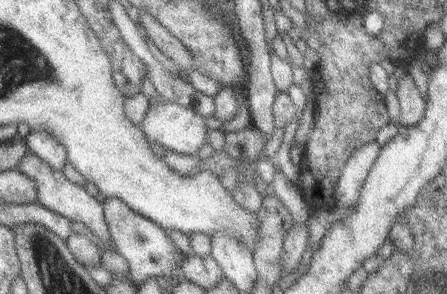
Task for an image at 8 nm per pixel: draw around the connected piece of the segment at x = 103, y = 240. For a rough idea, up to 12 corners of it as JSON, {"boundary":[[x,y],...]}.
{"boundary":[[29,152],[16,171],[34,181],[35,203],[82,223],[109,250],[101,203]]}

